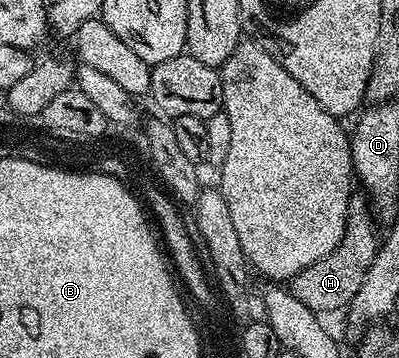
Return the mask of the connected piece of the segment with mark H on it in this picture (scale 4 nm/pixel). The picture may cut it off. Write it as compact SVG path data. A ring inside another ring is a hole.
M363 195L352 196L347 212L345 235L339 246L329 251L325 259L317 259L317 263L305 267L305 271L298 273L289 282L290 293L318 315L335 313L338 309L339 312L346 310L353 295L361 291L365 283L365 275L369 267L373 267L373 259L379 254L381 237L380 234L379 237L375 234L377 221L369 208L368 198Z

